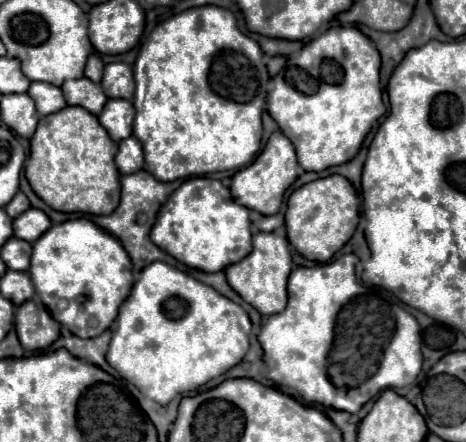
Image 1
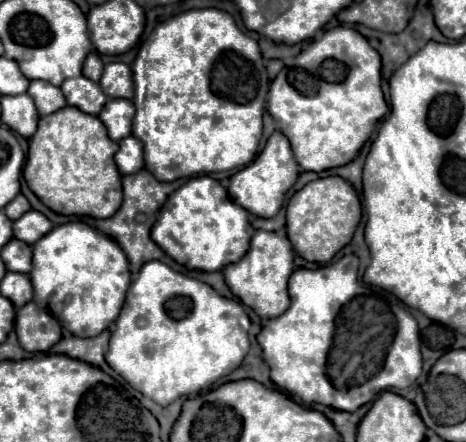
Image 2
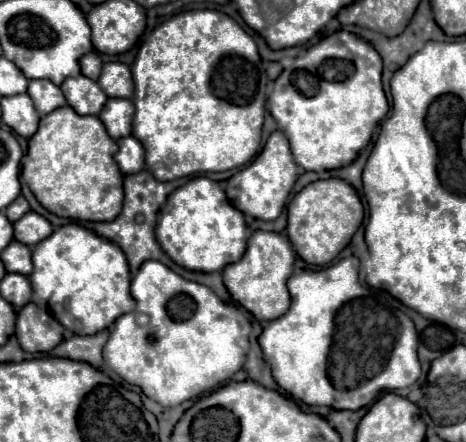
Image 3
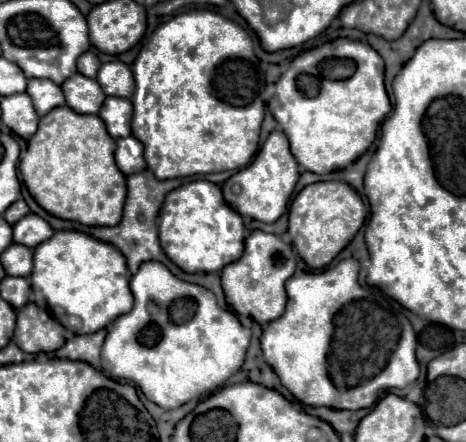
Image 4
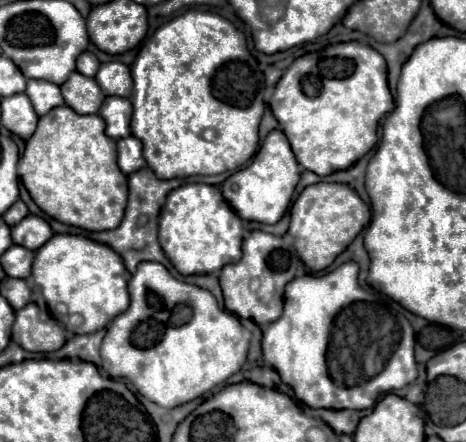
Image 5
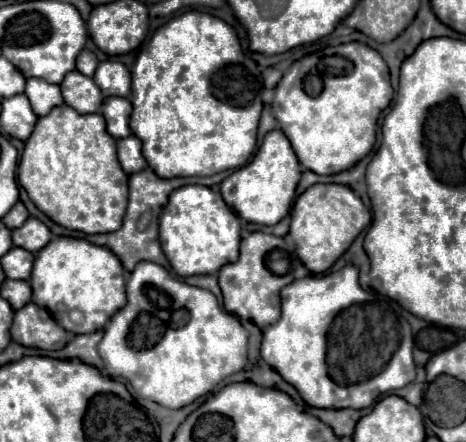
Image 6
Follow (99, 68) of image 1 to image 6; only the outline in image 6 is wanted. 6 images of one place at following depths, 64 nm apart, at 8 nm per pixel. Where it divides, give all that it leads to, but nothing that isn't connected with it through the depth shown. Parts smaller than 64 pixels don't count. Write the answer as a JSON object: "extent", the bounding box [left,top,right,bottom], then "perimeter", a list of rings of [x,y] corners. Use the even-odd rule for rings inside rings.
{"extent":[76,50,98,76],"perimeter":[[[82,50],[80,56],[76,58],[76,70],[78,70],[78,72],[84,72],[86,76],[94,76],[96,66],[98,66],[98,58],[96,58],[96,54],[90,52],[90,50]]]}

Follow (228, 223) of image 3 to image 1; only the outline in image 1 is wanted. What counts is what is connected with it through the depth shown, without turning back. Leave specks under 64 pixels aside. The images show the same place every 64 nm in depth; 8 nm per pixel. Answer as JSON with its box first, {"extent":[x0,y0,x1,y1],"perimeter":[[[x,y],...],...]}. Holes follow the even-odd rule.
{"extent":[150,176,252,272],"perimeter":[[[198,176],[186,180],[178,190],[172,192],[170,208],[168,202],[160,208],[150,238],[158,248],[190,268],[202,272],[220,272],[228,264],[240,262],[252,250],[248,214],[248,208],[236,204],[230,196],[230,190],[222,182]]]}

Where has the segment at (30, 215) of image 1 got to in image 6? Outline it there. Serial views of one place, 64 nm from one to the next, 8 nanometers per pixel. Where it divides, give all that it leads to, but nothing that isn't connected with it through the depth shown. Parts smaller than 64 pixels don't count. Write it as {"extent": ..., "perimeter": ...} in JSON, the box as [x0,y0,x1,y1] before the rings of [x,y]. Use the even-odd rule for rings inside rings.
{"extent":[12,218,52,252],"perimeter":[[[28,218],[20,228],[12,230],[14,246],[20,246],[28,252],[38,252],[52,240],[50,230],[38,218]]]}

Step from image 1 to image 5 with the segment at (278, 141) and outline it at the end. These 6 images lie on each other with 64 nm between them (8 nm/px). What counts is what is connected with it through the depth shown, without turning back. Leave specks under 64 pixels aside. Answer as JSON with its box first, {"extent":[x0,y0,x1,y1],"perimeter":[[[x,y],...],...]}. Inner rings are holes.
{"extent":[222,130,300,224],"perimeter":[[[272,130],[266,136],[266,140],[260,146],[254,160],[224,180],[222,196],[242,220],[276,224],[286,214],[298,180],[300,180],[300,164],[296,162],[294,152],[292,152],[284,132]]]}

